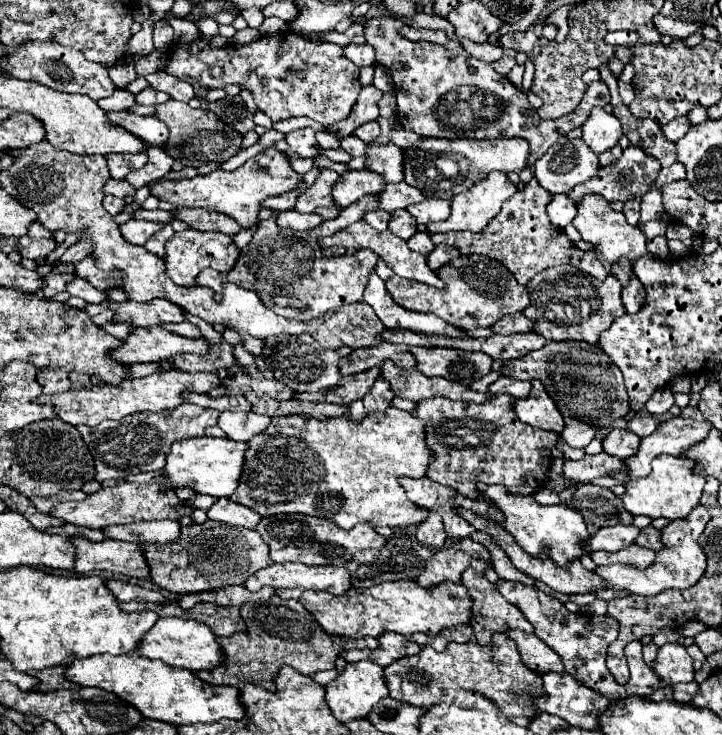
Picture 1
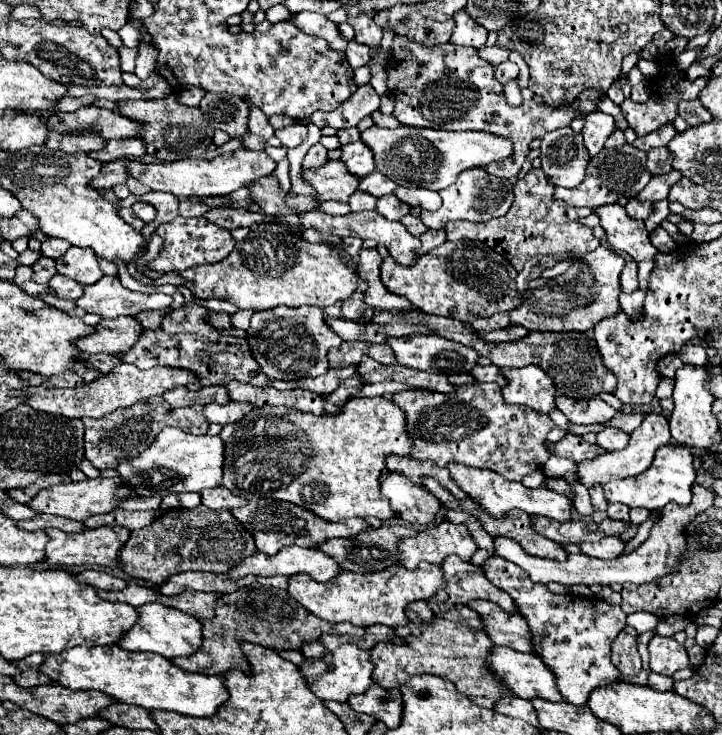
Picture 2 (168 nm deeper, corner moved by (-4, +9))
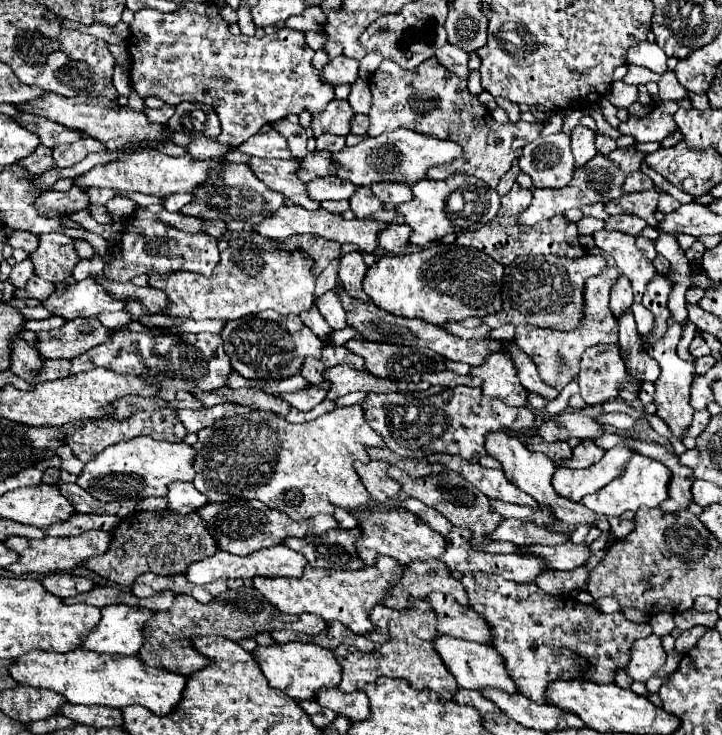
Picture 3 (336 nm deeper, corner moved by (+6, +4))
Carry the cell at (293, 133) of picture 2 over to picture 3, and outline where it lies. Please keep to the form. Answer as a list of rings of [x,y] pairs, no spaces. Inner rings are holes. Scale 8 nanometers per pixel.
[[[274,129],[268,133],[258,133],[258,135],[250,137],[238,149],[246,155],[254,155],[254,157],[262,157],[262,159],[270,159],[270,157],[292,159],[292,153],[288,149],[286,139],[280,133],[276,133]]]

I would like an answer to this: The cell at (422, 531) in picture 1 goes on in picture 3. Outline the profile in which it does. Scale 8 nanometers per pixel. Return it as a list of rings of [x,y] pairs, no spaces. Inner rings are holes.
[[[370,461],[370,463],[354,463],[358,477],[362,479],[368,493],[382,505],[386,505],[386,497],[400,497],[402,485],[396,483],[386,475],[388,463],[384,461]]]

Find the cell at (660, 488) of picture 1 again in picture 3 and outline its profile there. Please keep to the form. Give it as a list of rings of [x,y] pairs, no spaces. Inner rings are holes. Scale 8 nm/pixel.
[[[634,455],[630,459],[630,463],[626,463],[622,475],[618,475],[618,479],[610,481],[606,487],[602,487],[598,493],[588,495],[582,499],[582,503],[596,511],[602,513],[606,517],[618,517],[624,511],[638,511],[638,507],[646,505],[646,507],[658,507],[664,499],[666,499],[666,489],[668,489],[668,479],[670,479],[670,471],[666,465],[662,465],[656,459],[644,457],[644,455]]]

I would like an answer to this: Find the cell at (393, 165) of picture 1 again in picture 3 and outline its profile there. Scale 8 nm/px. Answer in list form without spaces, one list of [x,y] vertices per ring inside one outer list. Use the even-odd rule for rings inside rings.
[[[314,151],[314,153],[308,153],[302,159],[300,169],[298,169],[298,179],[308,183],[308,181],[312,181],[316,177],[330,175],[334,169],[336,169],[336,165],[332,163],[328,151]]]

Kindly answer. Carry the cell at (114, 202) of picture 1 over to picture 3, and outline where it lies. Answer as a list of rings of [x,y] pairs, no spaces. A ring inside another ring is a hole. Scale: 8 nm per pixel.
[[[94,187],[88,189],[88,199],[90,199],[90,203],[94,203],[94,205],[106,205],[114,195],[116,195],[116,193],[110,191],[110,189],[94,189]]]

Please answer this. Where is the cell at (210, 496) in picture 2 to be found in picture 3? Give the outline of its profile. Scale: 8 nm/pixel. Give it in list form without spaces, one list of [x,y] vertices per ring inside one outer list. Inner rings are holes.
[[[170,483],[168,487],[168,509],[178,513],[196,513],[202,505],[208,503],[206,495],[198,493],[192,483]]]

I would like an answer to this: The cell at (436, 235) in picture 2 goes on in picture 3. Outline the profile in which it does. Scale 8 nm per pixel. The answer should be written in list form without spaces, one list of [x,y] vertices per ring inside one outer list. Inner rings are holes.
[[[391,224],[390,227],[386,227],[378,233],[378,245],[382,249],[386,249],[386,253],[390,253],[390,255],[398,255],[398,253],[406,251],[406,245],[410,244],[411,234],[412,229],[408,224]]]

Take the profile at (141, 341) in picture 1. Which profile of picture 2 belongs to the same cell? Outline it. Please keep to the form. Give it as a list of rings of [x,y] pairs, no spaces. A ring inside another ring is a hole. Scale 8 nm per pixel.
[[[114,318],[102,320],[96,326],[96,332],[80,338],[76,346],[86,354],[114,354],[130,350],[136,344],[136,338],[144,332],[144,326],[136,318]]]

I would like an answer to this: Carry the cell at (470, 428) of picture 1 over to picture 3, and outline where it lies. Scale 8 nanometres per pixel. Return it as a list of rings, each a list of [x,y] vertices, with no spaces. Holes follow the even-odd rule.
[[[456,387],[456,389],[446,389],[438,395],[430,397],[412,397],[404,393],[370,393],[366,399],[360,403],[366,421],[370,427],[382,435],[384,443],[398,453],[400,457],[428,457],[432,453],[450,453],[450,455],[460,455],[468,463],[478,463],[480,457],[486,455],[484,449],[484,439],[490,431],[498,429],[510,429],[510,431],[528,431],[534,429],[534,413],[526,407],[508,407],[500,399],[490,399],[482,395],[480,389],[472,387]]]

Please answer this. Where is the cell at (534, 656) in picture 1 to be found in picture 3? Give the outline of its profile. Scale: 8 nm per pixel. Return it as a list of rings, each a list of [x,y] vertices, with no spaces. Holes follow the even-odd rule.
[[[442,593],[428,595],[426,603],[434,609],[438,617],[436,629],[440,633],[484,643],[484,645],[490,643],[492,631],[488,623],[480,615],[476,615],[476,611],[472,611],[470,607],[462,607],[450,595],[442,595]]]

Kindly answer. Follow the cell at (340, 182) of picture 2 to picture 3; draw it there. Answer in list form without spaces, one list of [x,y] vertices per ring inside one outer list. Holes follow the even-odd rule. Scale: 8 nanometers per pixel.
[[[250,157],[246,163],[254,175],[270,187],[270,191],[278,191],[286,195],[288,201],[294,205],[306,207],[306,209],[320,209],[318,201],[308,199],[306,195],[306,185],[296,177],[298,163],[294,159],[258,159]]]

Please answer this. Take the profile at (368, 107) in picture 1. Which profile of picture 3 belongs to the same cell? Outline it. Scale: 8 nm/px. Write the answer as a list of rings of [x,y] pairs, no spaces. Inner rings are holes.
[[[330,101],[318,115],[312,117],[312,131],[314,137],[330,133],[330,135],[348,135],[350,119],[352,119],[352,107],[348,101]]]

